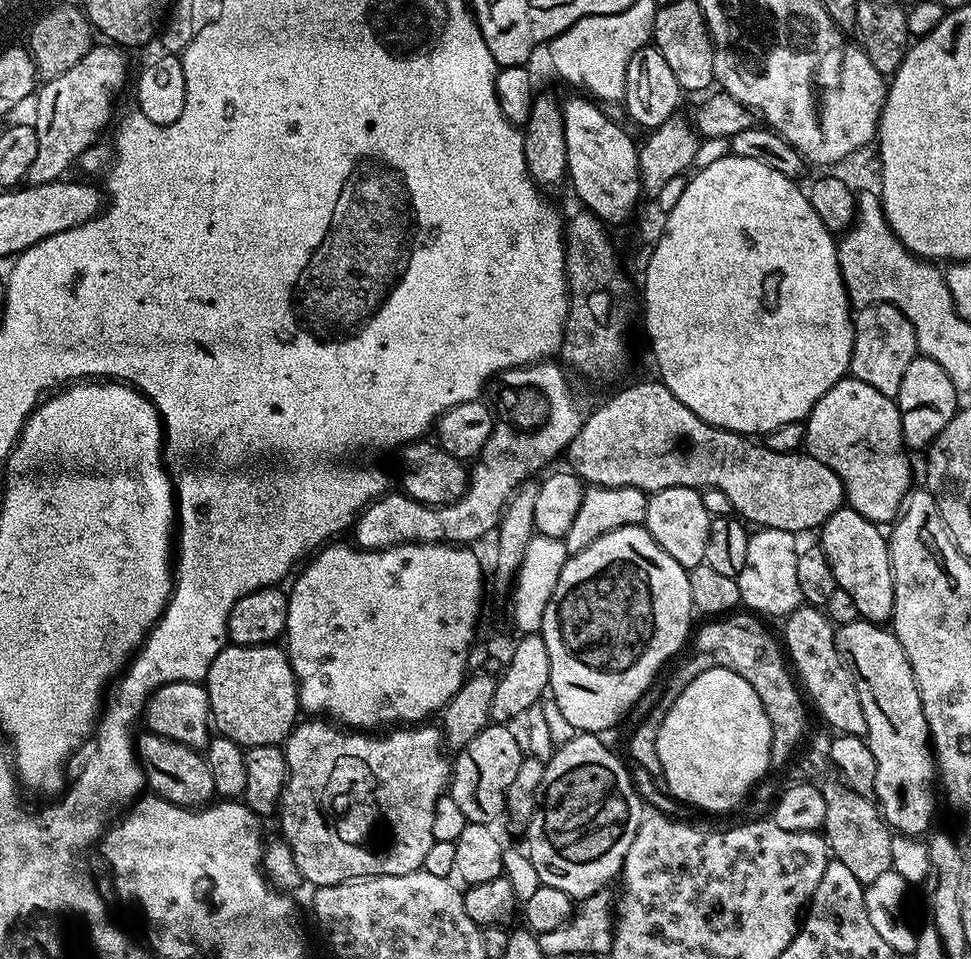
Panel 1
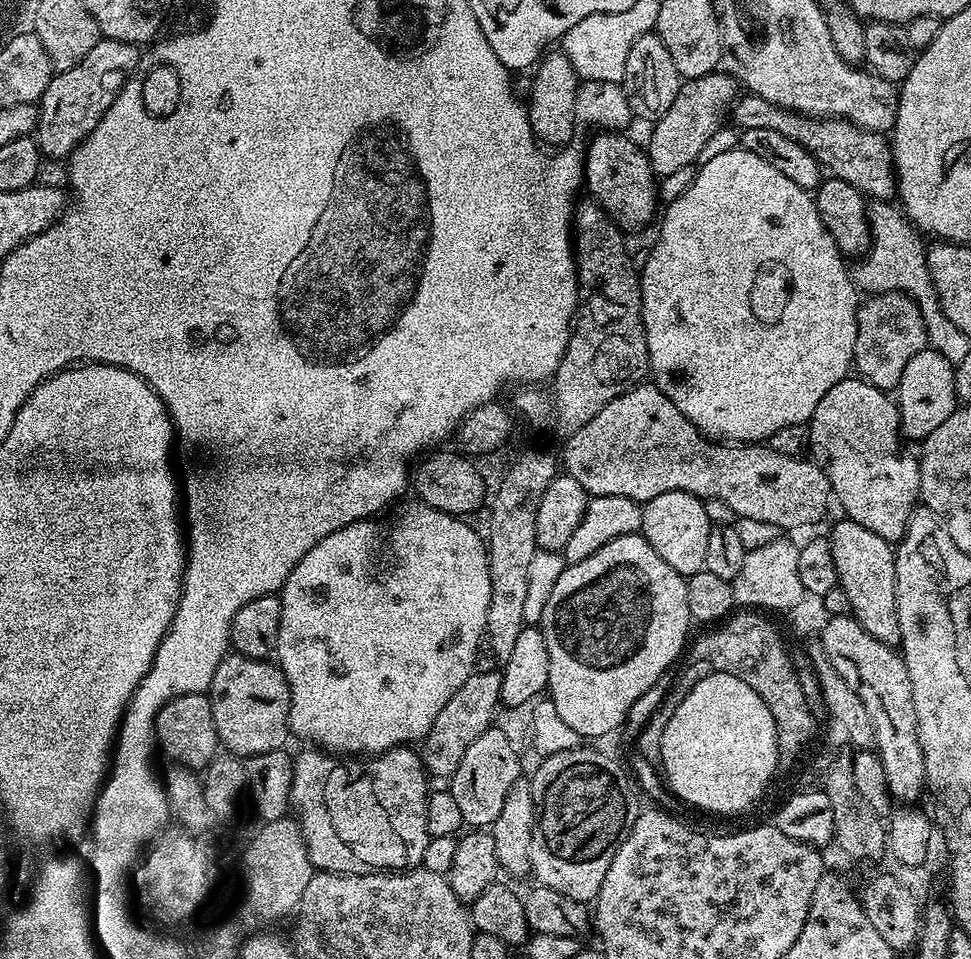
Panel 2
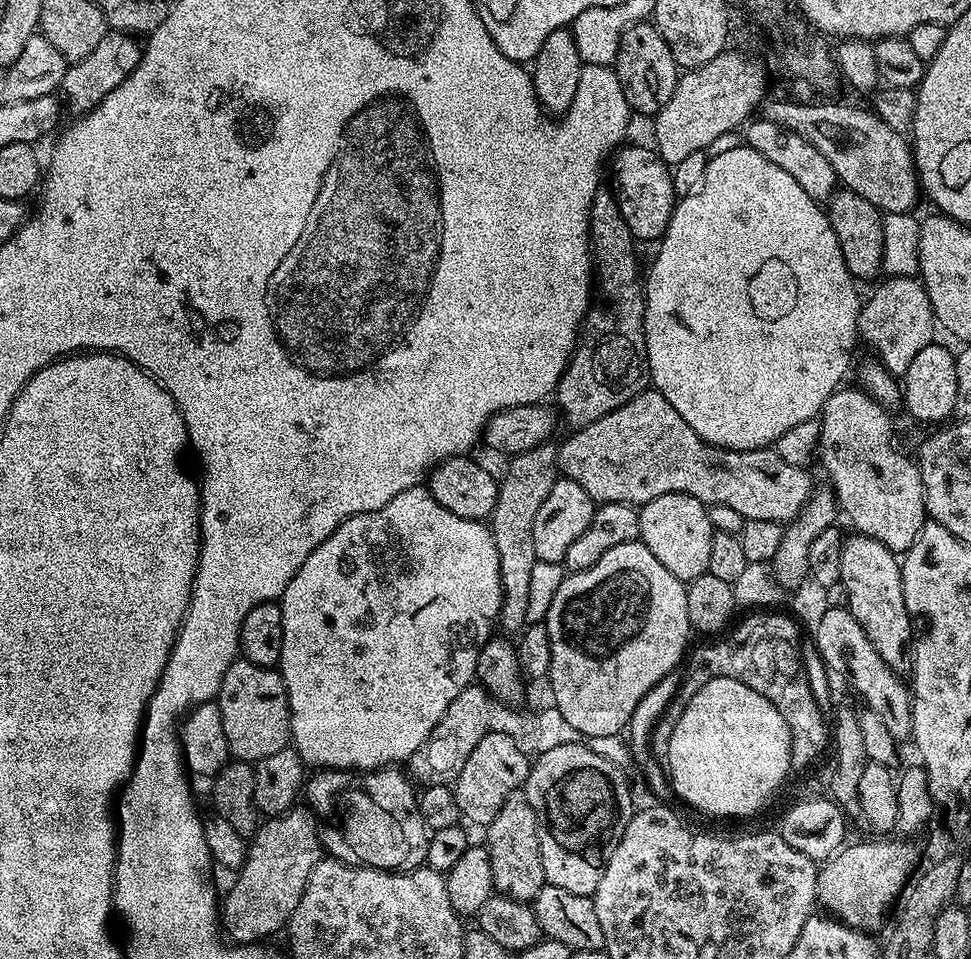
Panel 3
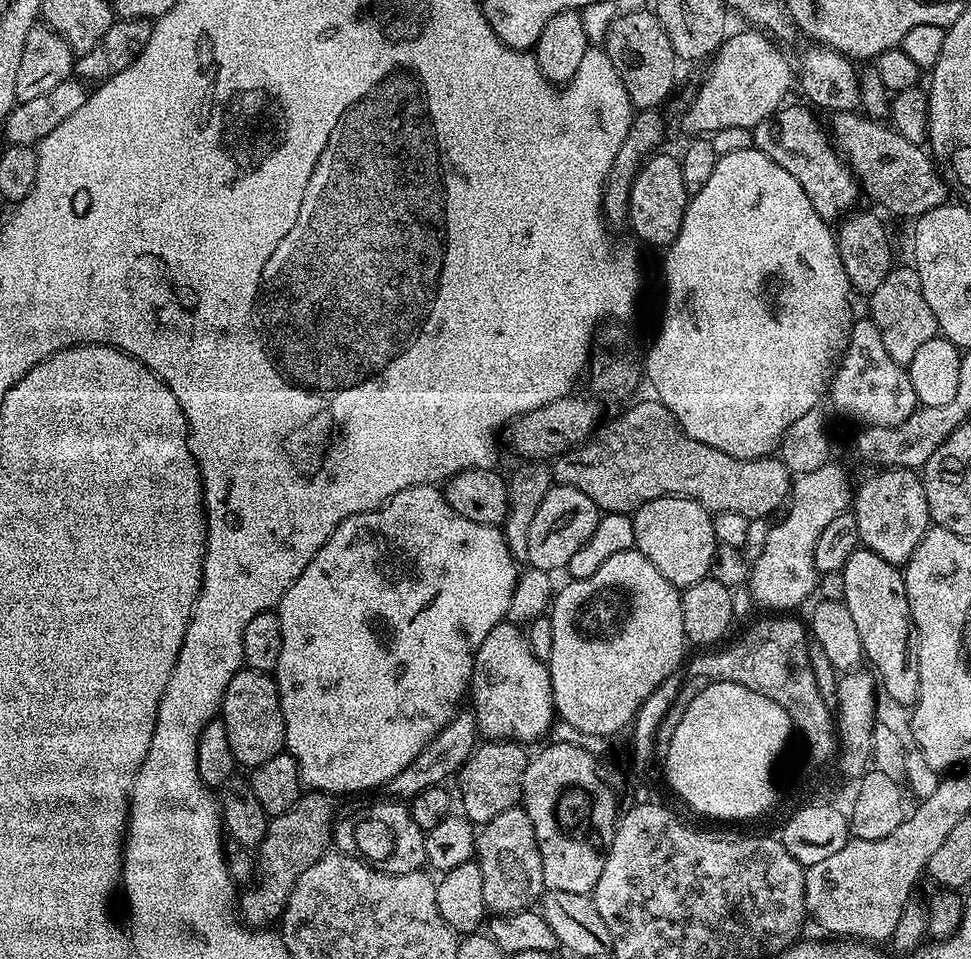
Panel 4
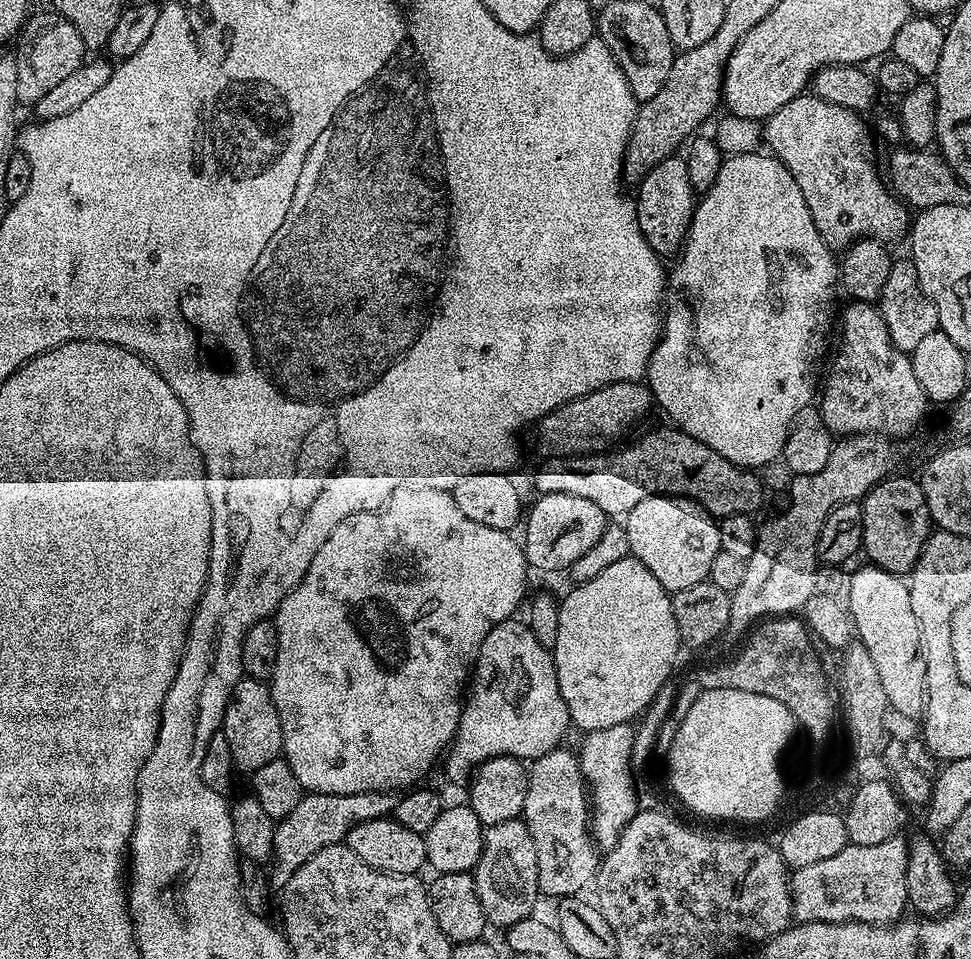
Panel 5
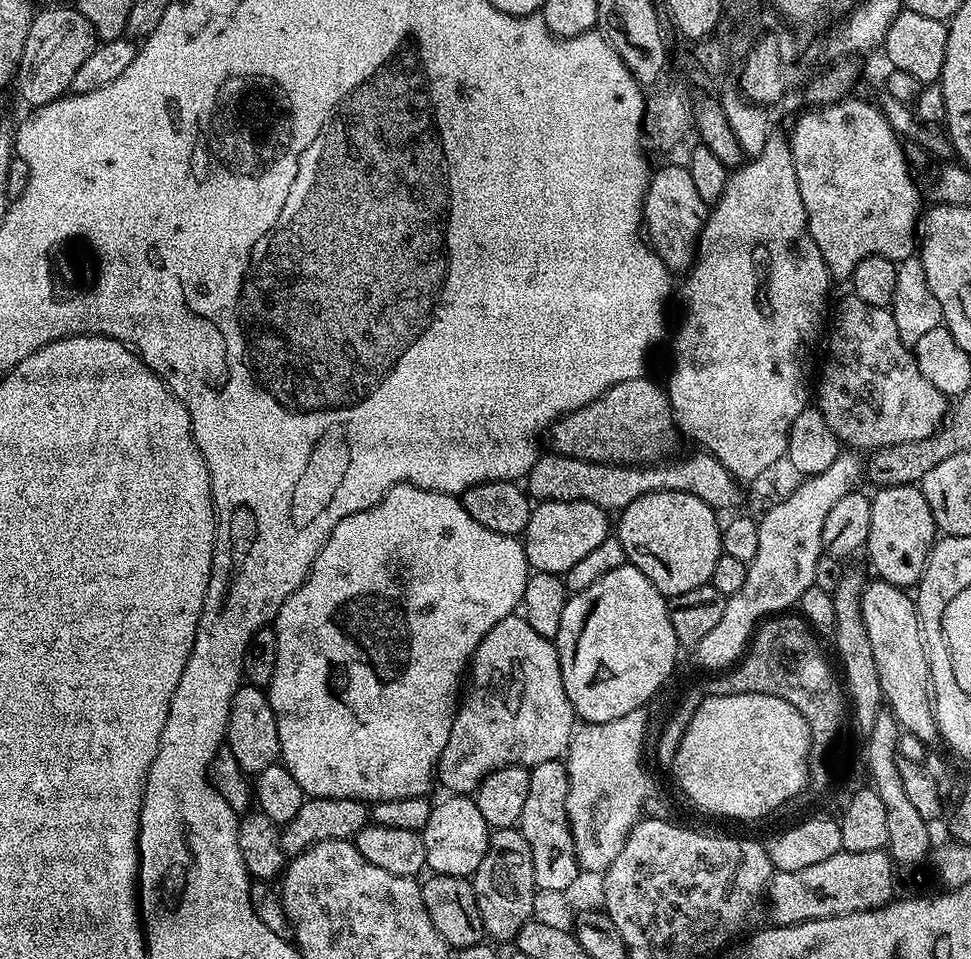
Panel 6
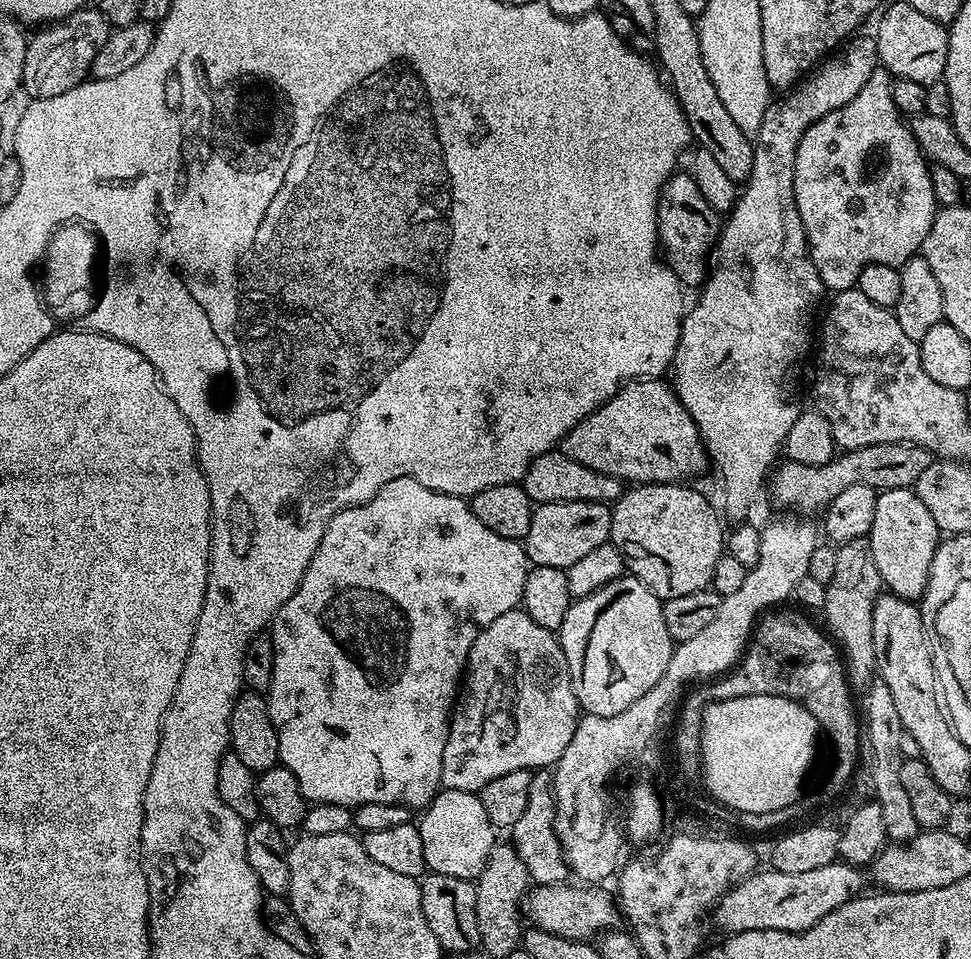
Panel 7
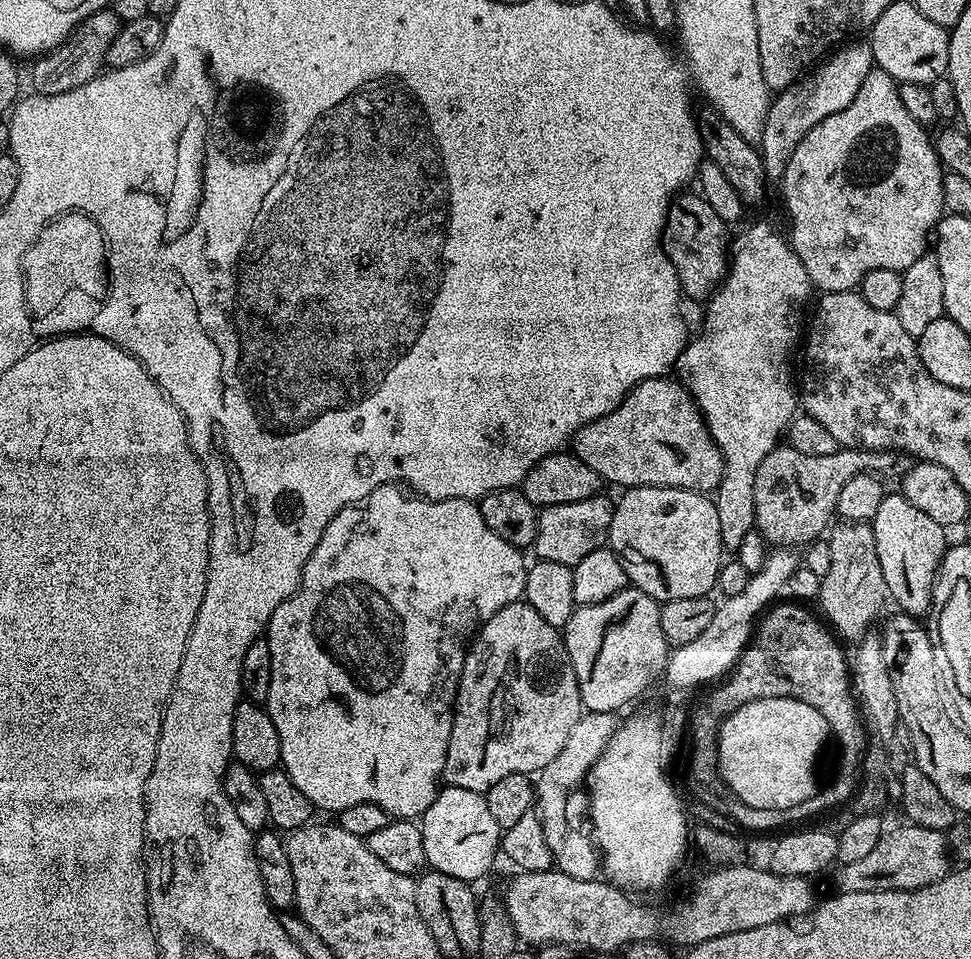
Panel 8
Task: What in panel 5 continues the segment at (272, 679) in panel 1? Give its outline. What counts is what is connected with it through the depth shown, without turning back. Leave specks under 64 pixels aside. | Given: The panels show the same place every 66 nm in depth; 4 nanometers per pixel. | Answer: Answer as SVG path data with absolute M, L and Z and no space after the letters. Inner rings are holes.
M251 678L240 679L230 694L222 731L230 746L233 765L239 771L241 768L245 774L257 772L262 766L266 766L266 762L281 759L284 750L282 722L274 706L272 689L265 681Z

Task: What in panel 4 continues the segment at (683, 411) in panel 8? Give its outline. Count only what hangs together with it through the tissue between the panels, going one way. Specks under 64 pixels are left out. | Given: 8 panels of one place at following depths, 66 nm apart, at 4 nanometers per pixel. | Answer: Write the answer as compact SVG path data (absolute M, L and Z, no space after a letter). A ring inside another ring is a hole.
M569 394L550 402L544 408L530 410L516 417L510 425L512 448L524 462L548 462L563 452L578 448L597 431L600 420L600 408L597 401L583 400L577 394Z

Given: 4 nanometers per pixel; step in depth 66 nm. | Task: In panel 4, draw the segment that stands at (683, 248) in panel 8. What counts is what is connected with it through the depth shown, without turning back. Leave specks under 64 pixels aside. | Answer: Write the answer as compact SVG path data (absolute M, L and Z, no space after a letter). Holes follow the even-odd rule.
M664 150L657 151L644 161L640 172L634 178L634 186L630 190L628 203L628 224L632 232L640 240L653 244L659 250L667 249L668 245L678 238L678 230L682 218L686 214L686 206L690 199L688 188L682 182L682 166L674 155L667 156Z

